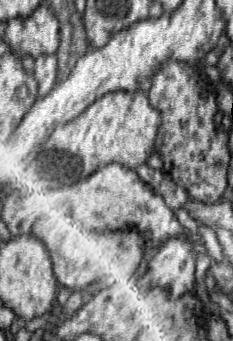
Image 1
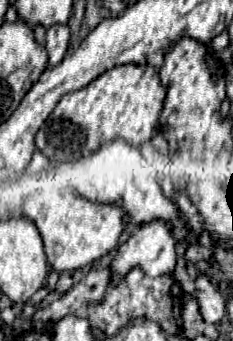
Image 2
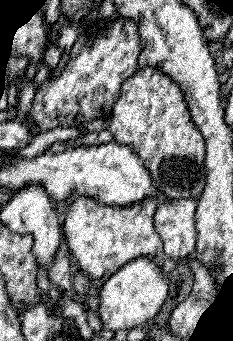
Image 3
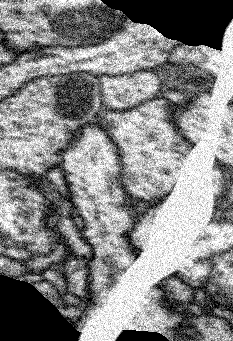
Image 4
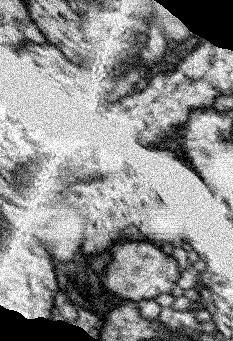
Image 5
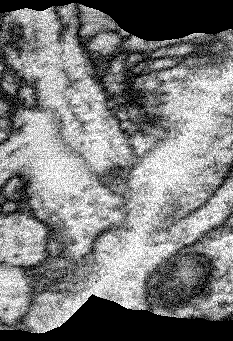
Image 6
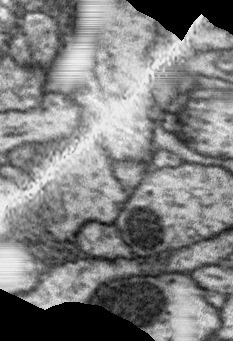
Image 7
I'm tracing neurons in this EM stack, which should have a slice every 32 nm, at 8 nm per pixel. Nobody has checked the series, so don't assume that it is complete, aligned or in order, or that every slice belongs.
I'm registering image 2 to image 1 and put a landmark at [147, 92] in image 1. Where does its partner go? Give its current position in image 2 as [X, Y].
[157, 69]

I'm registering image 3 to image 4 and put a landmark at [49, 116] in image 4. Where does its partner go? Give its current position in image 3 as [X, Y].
[164, 146]

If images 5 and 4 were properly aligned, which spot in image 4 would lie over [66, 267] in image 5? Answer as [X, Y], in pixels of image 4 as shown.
[160, 76]

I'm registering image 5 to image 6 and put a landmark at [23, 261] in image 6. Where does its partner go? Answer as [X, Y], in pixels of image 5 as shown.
[126, 289]

